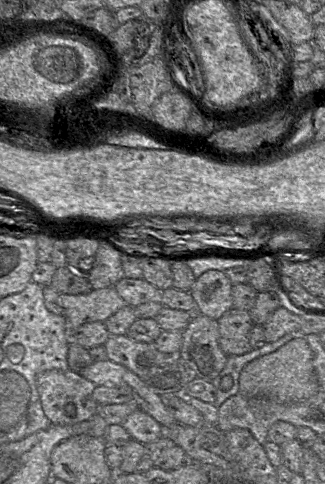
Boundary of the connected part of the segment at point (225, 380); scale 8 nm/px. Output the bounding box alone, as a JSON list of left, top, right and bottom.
[211,331,305,408]

